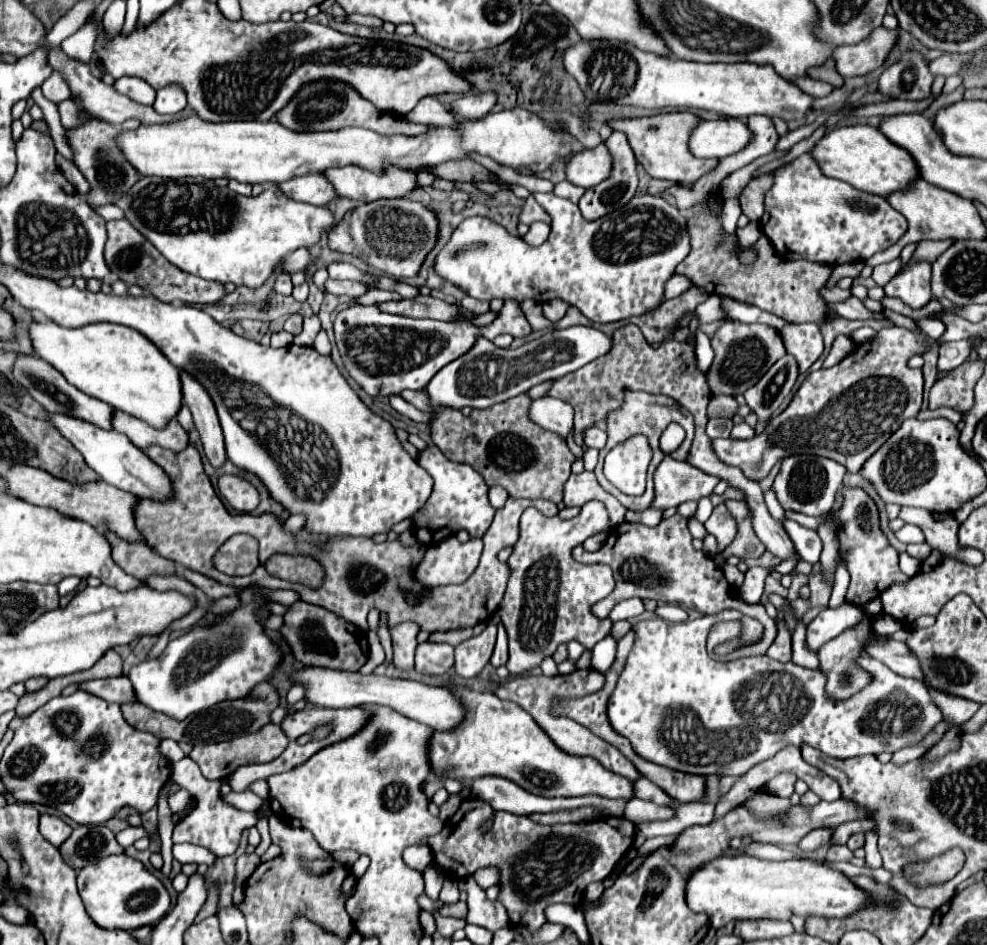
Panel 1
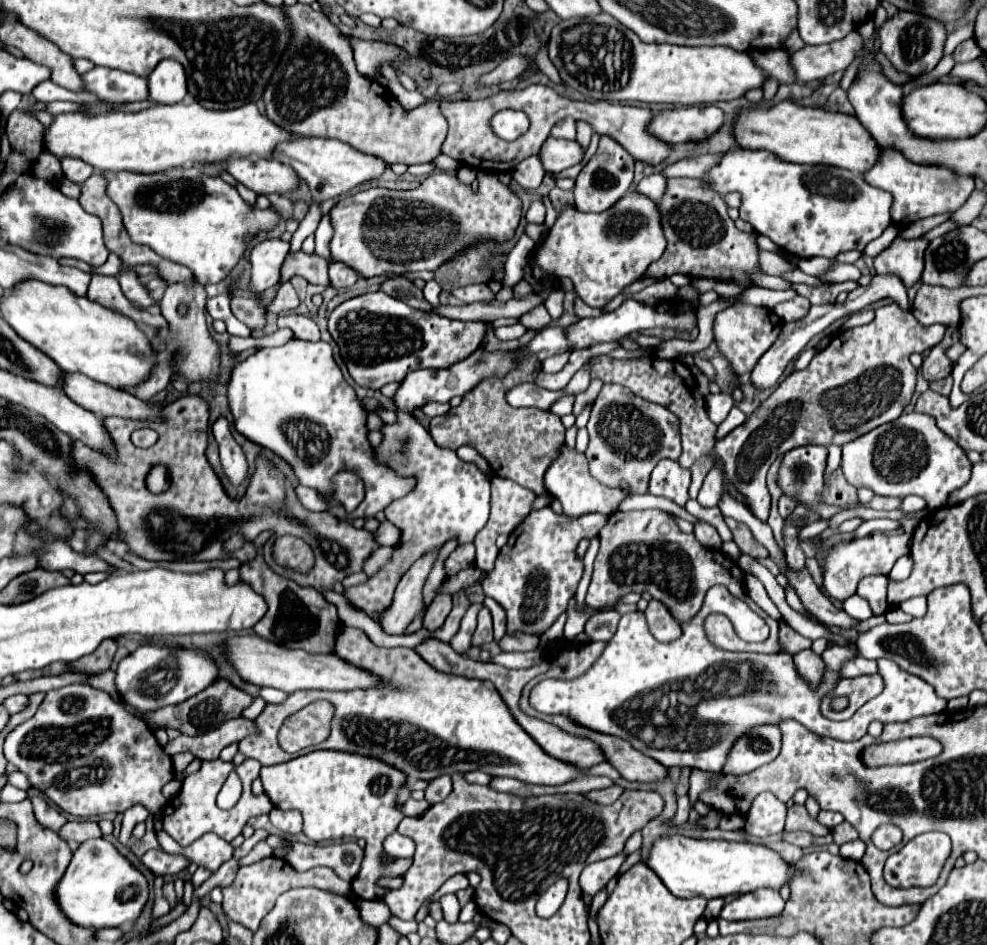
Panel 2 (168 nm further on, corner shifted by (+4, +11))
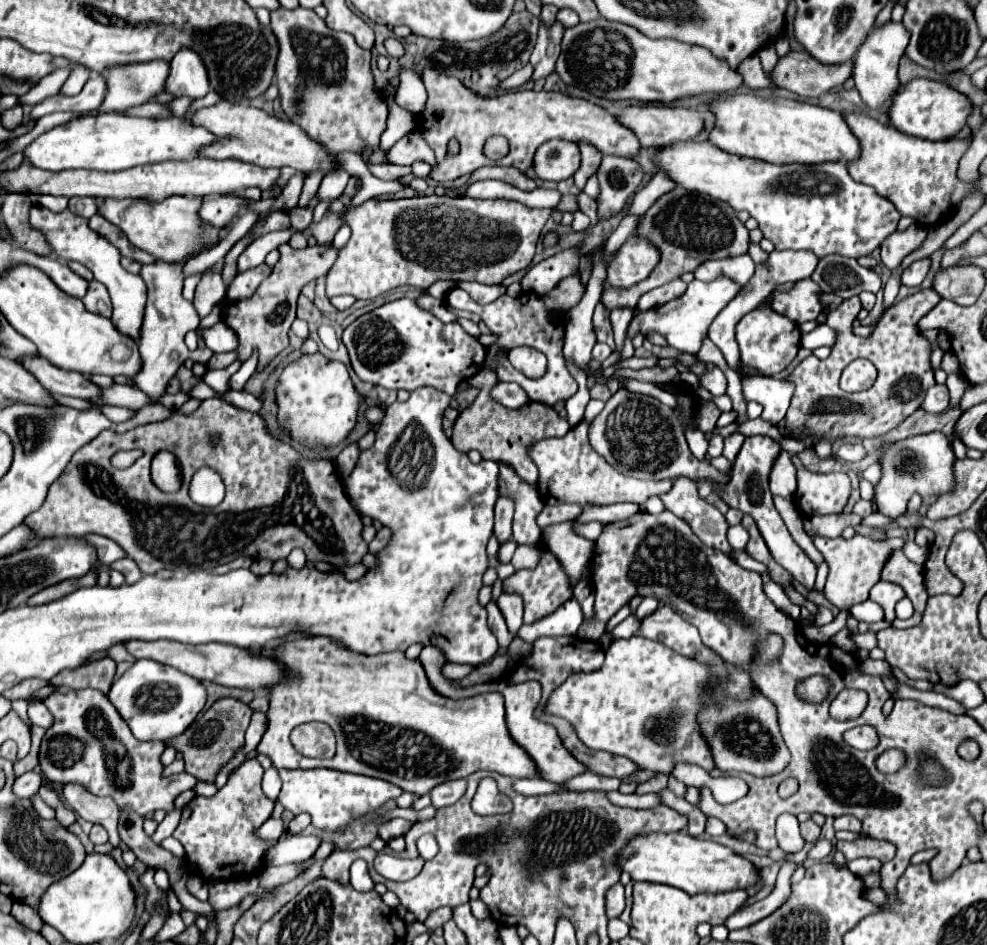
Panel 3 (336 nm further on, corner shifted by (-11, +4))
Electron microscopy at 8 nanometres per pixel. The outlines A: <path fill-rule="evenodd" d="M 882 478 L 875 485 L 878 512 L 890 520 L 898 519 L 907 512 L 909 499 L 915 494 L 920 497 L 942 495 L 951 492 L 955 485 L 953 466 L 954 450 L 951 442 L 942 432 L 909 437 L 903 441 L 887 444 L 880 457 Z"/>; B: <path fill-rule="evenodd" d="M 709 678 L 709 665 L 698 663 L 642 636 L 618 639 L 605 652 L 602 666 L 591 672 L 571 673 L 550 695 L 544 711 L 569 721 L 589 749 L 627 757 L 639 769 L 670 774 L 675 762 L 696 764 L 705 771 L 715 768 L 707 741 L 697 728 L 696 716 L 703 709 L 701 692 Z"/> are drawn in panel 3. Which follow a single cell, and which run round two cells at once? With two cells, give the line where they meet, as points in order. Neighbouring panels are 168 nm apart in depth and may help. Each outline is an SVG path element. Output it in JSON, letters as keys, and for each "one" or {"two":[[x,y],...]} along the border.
{"A":"one","B":"one"}

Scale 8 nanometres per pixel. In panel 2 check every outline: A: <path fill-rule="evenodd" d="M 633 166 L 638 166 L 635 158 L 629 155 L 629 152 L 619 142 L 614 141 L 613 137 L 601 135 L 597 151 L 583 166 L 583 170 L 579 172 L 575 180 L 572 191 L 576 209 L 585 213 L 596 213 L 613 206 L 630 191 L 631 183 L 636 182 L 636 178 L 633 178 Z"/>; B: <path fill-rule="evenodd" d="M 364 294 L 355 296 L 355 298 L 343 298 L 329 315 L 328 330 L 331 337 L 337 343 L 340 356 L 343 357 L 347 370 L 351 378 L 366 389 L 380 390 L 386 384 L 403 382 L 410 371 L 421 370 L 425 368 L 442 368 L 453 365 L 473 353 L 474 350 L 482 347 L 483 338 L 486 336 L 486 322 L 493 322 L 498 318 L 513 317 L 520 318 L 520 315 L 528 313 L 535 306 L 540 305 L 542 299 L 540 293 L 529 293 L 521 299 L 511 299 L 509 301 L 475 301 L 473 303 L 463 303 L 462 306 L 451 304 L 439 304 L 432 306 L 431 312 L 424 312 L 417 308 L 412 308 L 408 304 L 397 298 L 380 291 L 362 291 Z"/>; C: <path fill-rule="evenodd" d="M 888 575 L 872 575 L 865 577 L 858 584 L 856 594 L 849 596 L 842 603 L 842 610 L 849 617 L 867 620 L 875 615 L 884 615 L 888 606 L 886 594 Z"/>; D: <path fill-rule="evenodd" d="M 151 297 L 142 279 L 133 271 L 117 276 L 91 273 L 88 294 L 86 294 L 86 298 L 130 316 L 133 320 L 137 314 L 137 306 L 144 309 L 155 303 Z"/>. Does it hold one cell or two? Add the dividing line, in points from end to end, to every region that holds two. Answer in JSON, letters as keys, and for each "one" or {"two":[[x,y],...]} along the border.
{"A":"one","B":{"two":[[431,311],[454,319],[482,320],[485,322]]},"C":{"two":[[856,594],[858,593],[868,603],[869,609],[873,614]]},"D":{"two":[[116,276],[121,292],[138,305]]}}

